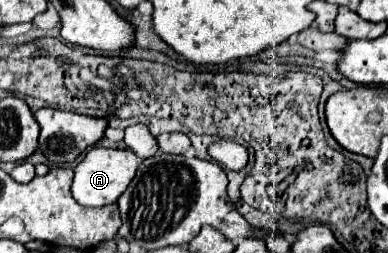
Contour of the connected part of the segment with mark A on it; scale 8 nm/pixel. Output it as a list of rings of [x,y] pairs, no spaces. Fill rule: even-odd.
[[[91,148],[83,162],[75,168],[75,180],[73,180],[73,198],[81,206],[107,206],[115,204],[119,196],[125,192],[125,188],[131,184],[135,170],[139,166],[137,156],[131,150],[113,150],[113,148]]]

